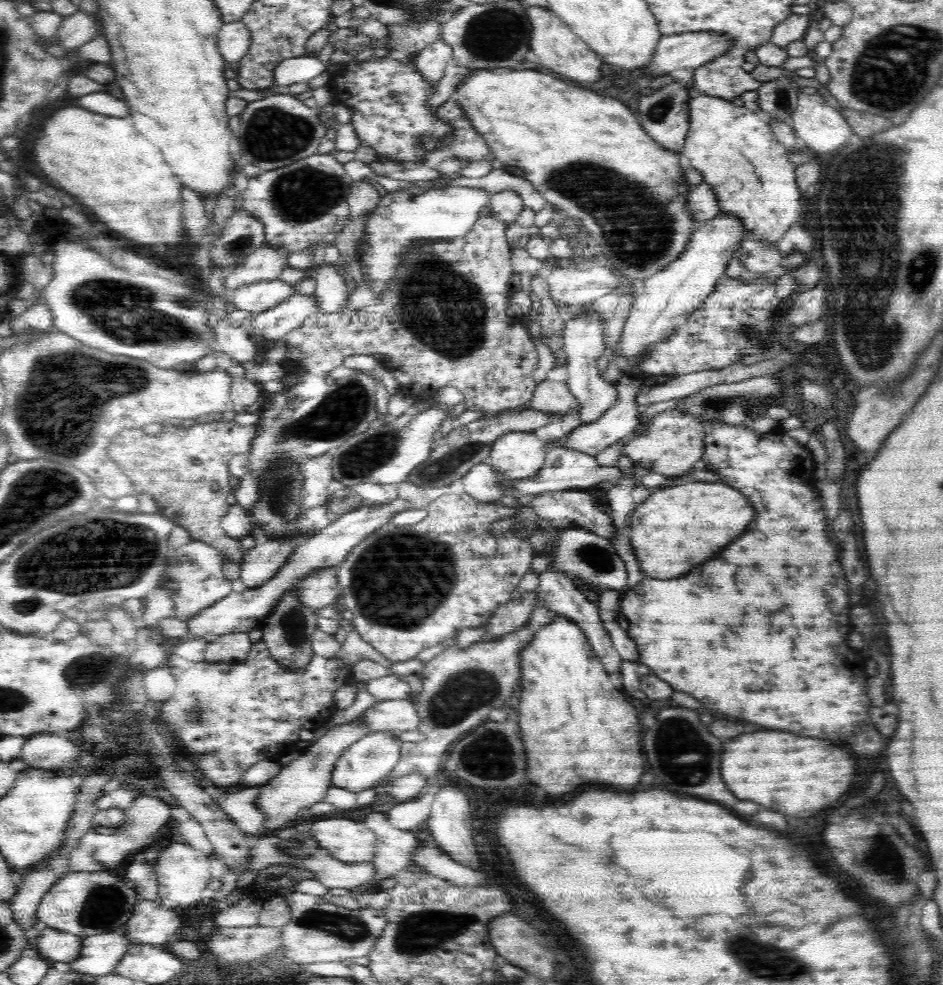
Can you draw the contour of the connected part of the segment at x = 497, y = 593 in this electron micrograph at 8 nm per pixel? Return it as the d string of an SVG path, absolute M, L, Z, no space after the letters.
M462 493L458 494L443 494L430 502L426 506L427 515L424 520L416 524L408 526L394 526L387 523L381 526L372 536L368 536L366 540L362 540L360 544L354 546L352 550L339 562L337 567L338 583L340 583L341 594L344 597L344 606L346 615L355 626L355 631L366 641L369 642L382 653L386 659L396 662L404 662L415 658L415 656L436 645L442 643L446 638L457 637L460 632L468 628L478 628L485 626L487 620L492 616L492 613L506 602L510 602L514 598L514 590L518 589L518 584L526 572L530 568L532 558L537 554L528 539L520 539L517 534L506 534L506 536L491 536L489 526L499 518L511 517L517 515L518 507L512 508L506 505L500 505L497 502L483 503L476 500L472 495Z

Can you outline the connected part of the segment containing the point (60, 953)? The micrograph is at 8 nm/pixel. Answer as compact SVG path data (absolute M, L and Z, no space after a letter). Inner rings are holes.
M46 927L38 937L40 956L55 962L72 962L80 956L83 939L68 931Z

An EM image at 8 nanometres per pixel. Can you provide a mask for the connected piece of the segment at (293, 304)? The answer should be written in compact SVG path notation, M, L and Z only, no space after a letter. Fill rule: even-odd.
M294 294L284 303L256 315L252 320L252 330L248 334L254 339L264 338L268 342L280 342L292 330L304 326L304 320L314 312L317 312L314 294Z

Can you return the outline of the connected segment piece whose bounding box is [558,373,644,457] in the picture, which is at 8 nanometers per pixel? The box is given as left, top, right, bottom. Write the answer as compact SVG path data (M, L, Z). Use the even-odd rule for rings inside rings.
M630 373L624 374L615 384L618 390L618 399L598 420L591 423L582 422L577 428L572 430L568 436L563 437L559 446L569 448L570 450L584 451L586 454L595 457L608 446L612 446L614 442L628 436L640 422L639 412L637 411L638 403L636 396L642 390L644 385L640 379L630 376Z

